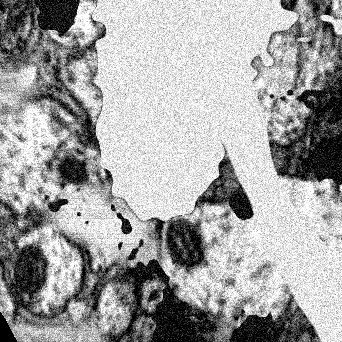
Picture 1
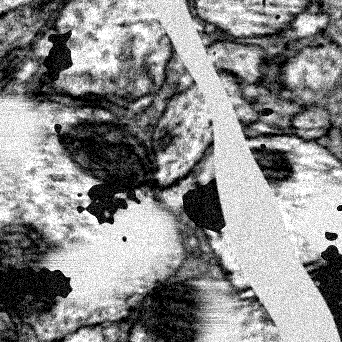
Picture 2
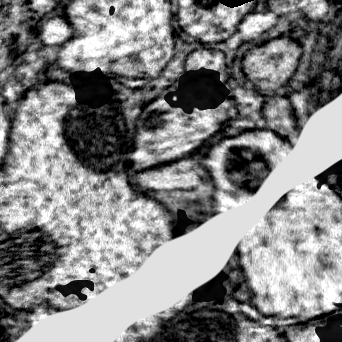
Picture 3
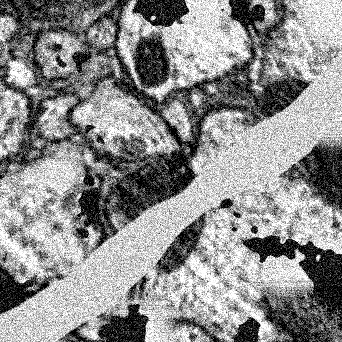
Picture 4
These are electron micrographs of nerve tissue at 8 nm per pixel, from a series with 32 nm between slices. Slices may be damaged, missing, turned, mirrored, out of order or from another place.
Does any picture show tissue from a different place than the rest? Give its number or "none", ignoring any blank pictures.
none

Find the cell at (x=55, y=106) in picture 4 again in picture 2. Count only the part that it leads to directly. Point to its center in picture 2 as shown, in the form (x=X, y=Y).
(x=240, y=60)

